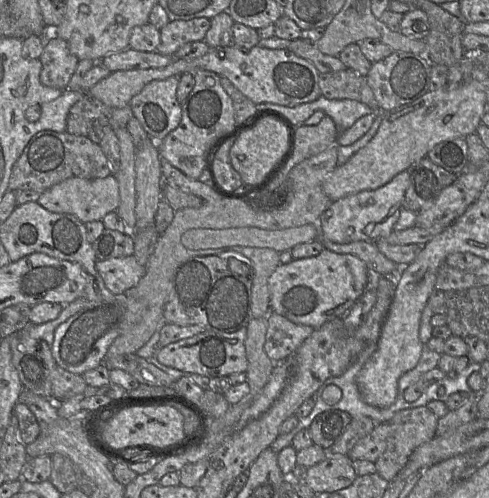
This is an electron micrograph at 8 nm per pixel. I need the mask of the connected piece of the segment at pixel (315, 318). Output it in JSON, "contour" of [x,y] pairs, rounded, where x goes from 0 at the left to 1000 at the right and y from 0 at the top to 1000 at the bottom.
{"contour":[[[663,498],[650,512],[599,520],[591,528],[573,528],[548,560],[552,618],[566,631],[605,649],[654,659],[663,649],[697,637],[742,590],[753,566],[755,538],[732,514],[689,508]]]}

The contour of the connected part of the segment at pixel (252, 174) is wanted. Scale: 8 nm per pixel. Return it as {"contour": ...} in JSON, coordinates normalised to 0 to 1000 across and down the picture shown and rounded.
{"contour":[[[556,235],[538,237],[524,255],[501,263],[476,283],[468,301],[470,327],[495,365],[521,369],[538,361],[560,327],[583,311],[591,295],[591,265],[585,253]]]}

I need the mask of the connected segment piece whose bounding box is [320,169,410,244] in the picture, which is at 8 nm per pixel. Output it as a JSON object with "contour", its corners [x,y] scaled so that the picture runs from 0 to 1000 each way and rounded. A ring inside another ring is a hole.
{"contour":[[[838,339],[814,347],[771,380],[736,384],[679,404],[654,434],[656,472],[695,490],[734,482],[765,486],[775,478],[789,478],[806,462],[806,452],[816,440],[836,369]]]}

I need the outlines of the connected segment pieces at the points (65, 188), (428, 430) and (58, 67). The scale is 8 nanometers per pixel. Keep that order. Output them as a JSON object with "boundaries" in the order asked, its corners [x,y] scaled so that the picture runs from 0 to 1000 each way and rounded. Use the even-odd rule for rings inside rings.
{"boundaries":[[[[223,351],[215,357],[176,359],[147,355],[135,359],[88,384],[76,406],[104,426],[147,430],[170,450],[176,450],[198,442],[209,444],[215,432],[239,422],[243,404],[241,365],[235,351]]],[[[873,813],[814,825],[796,843],[800,871],[791,880],[787,906],[767,928],[769,948],[793,968],[804,964],[826,940],[843,908],[892,873],[896,841]]],[[[102,64],[102,70],[92,82],[92,92],[80,118],[86,129],[82,147],[84,167],[112,179],[137,179],[162,122],[160,116],[143,104],[137,86],[115,70],[106,70]]]]}

